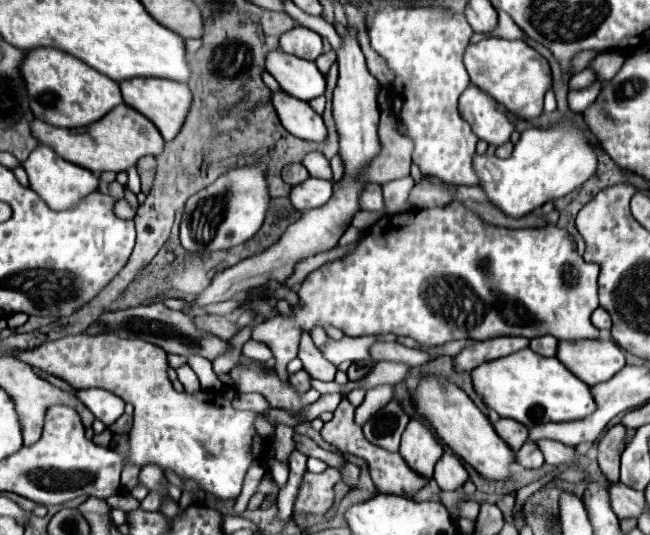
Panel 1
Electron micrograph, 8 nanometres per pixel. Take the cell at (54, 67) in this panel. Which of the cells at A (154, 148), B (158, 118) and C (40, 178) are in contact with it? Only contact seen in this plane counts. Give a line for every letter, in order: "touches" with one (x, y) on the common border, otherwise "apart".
A: touches (77, 127)
B: touches (120, 92)
C: apart

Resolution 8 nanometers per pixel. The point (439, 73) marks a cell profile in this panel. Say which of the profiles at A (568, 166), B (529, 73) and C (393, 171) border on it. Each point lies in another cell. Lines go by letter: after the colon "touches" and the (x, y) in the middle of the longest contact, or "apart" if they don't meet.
A: touches (474, 170)
B: touches (464, 64)
C: touches (413, 145)

